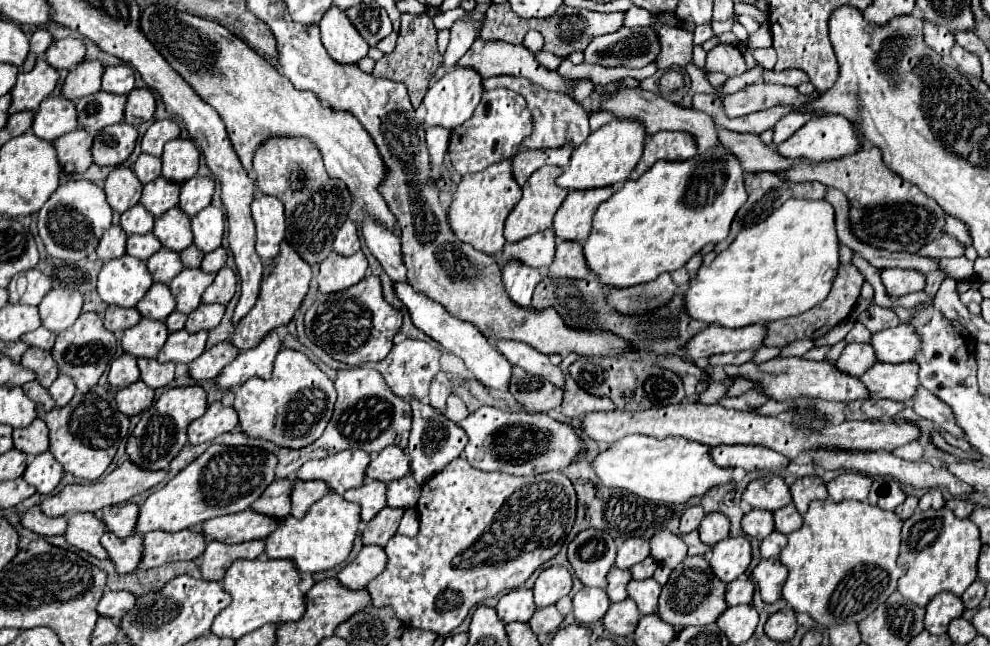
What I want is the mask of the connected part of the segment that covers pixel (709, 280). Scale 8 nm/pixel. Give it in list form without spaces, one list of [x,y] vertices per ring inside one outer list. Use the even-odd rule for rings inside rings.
[[[789,200],[763,222],[741,230],[727,250],[723,250],[709,266],[701,266],[689,282],[685,308],[691,318],[707,324],[739,328],[747,324],[767,324],[779,318],[797,316],[823,302],[837,276],[839,236],[835,228],[835,212],[827,200]]]

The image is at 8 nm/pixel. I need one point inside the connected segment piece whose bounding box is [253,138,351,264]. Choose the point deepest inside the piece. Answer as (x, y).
(290, 168)

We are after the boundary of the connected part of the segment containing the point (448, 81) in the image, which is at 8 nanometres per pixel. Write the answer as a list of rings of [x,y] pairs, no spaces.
[[[455,66],[451,72],[447,72],[441,80],[437,80],[427,90],[427,94],[423,98],[423,104],[427,108],[425,124],[443,126],[447,130],[453,130],[455,126],[463,124],[473,114],[473,110],[477,108],[477,104],[481,100],[481,94],[483,94],[483,78],[477,74],[477,70]]]

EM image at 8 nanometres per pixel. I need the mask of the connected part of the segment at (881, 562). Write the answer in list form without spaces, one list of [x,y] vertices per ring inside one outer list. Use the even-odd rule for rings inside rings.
[[[811,502],[803,526],[789,534],[789,544],[779,556],[781,564],[789,570],[783,598],[791,610],[809,614],[825,628],[867,618],[891,596],[899,576],[905,572],[897,566],[901,524],[895,512],[867,502]]]

